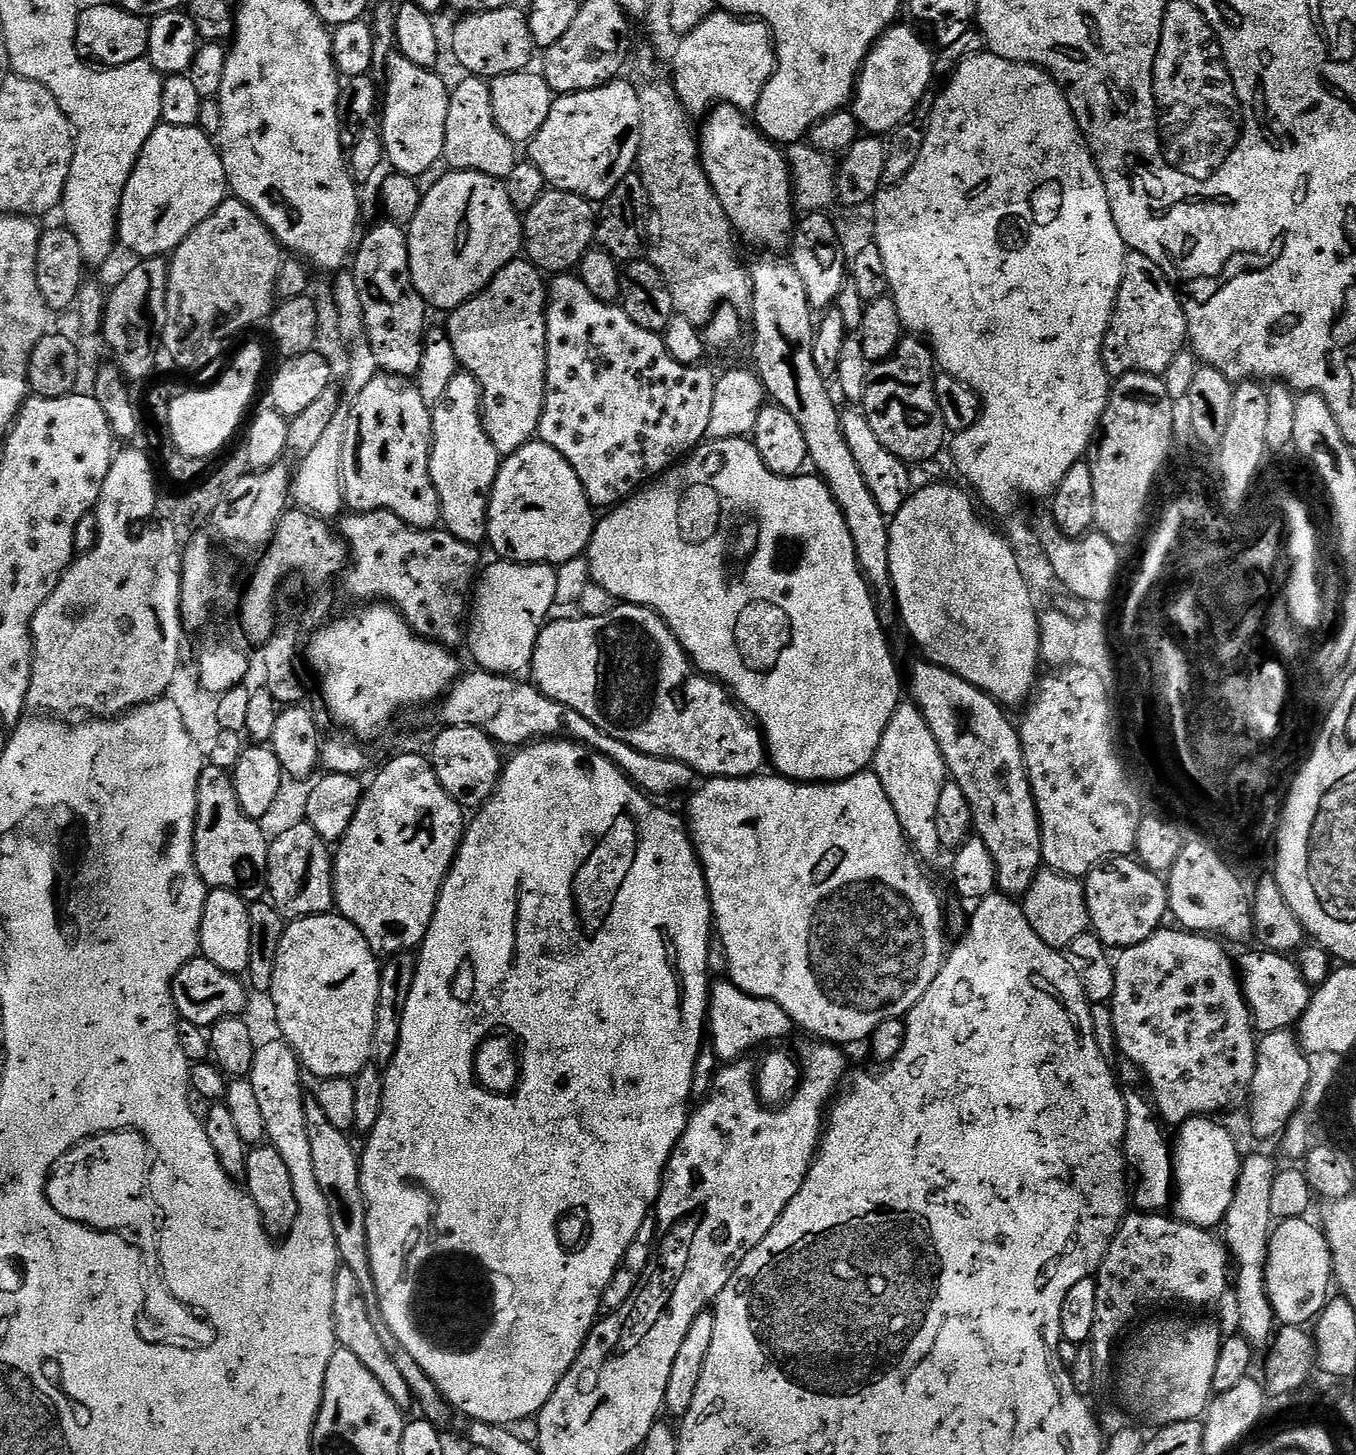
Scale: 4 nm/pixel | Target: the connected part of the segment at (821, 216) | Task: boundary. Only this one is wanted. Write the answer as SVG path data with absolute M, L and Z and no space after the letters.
M827 211L810 212L799 217L790 245L790 262L806 286L806 298L813 310L828 310L837 303L844 284L849 279L850 268L837 243L837 225Z

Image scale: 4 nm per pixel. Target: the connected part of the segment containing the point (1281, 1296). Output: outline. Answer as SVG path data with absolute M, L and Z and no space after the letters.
M1311 1219L1281 1220L1272 1229L1272 1240L1268 1243L1268 1262L1264 1268L1264 1281L1268 1287L1268 1300L1272 1303L1279 1323L1284 1326L1304 1326L1307 1320L1315 1321L1330 1300L1328 1287L1334 1277L1332 1251L1328 1237L1319 1227L1311 1224Z

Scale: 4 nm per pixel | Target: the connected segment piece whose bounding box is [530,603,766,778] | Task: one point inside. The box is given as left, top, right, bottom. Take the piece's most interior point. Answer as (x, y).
(626, 671)

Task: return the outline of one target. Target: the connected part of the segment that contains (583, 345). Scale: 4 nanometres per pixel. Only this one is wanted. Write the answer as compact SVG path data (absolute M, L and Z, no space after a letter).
M560 274L553 280L556 281L547 285L548 313L544 315L546 318L546 386L544 387L544 409L538 436L544 443L550 445L554 450L558 450L558 454L562 454L562 458L566 458L566 462L570 462L570 466L574 466L574 474L578 474L578 482L582 482L582 486L586 490L586 498L592 503L593 509L608 510L641 491L657 476L663 476L673 464L689 455L693 448L698 448L705 443L713 409L717 377L714 373L712 374L710 369L704 368L705 366L679 364L666 350L663 335L642 330L642 326L630 322L630 318L624 313L623 308L594 298L594 294L590 294L590 290L586 290L586 286L580 281L579 275Z

